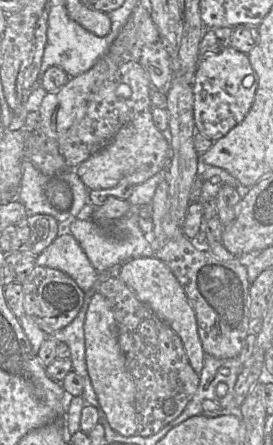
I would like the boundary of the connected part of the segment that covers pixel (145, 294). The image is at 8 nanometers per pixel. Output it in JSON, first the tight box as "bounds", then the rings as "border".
{"bounds":[118,256,206,374],"border":[[[155,256],[137,258],[123,264],[118,277],[181,338],[191,366],[200,374],[206,353],[199,336],[196,314],[183,287],[168,266]]]}

